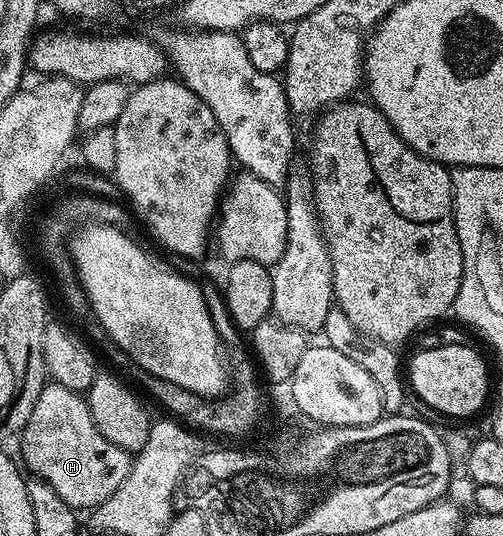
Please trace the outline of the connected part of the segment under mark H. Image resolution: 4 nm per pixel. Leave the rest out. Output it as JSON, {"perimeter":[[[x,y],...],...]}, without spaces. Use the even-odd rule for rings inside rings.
{"perimeter":[[[55,383],[45,384],[44,389],[38,395],[38,403],[34,403],[34,411],[30,411],[30,419],[18,434],[20,441],[20,457],[24,460],[23,468],[27,470],[33,478],[50,483],[54,491],[58,491],[58,496],[62,498],[62,503],[66,503],[71,509],[77,511],[91,511],[118,490],[122,481],[126,479],[127,473],[132,466],[133,458],[128,450],[110,443],[98,431],[94,419],[88,410],[87,400],[81,394],[70,391],[66,387]]]}

